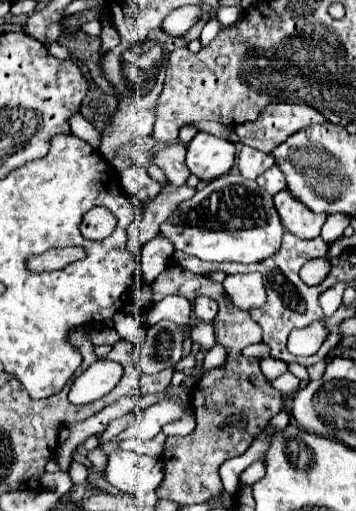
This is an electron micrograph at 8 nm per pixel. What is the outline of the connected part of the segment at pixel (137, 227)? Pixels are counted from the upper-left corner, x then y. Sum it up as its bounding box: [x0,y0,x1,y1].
[127,185,195,255]

